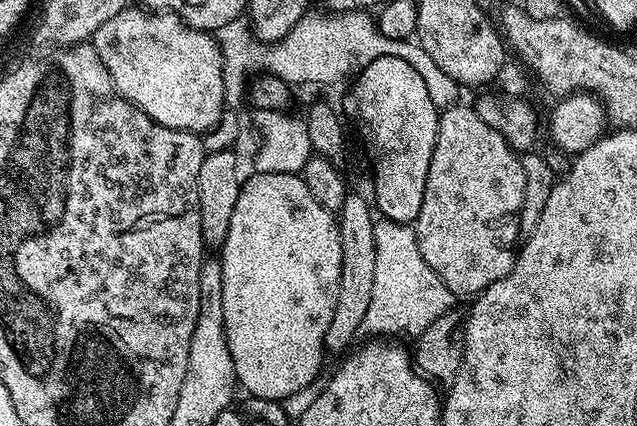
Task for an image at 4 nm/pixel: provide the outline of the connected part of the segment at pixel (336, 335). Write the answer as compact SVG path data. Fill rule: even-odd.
M350 194L346 202L342 202L338 213L338 223L342 242L342 266L338 278L338 298L334 302L334 318L330 318L330 326L326 326L324 335L324 351L328 354L332 352L344 354L353 347L352 339L360 332L362 318L366 318L366 310L370 306L370 294L374 290L374 226L376 220L373 205L369 201L367 204L362 197L356 194Z

